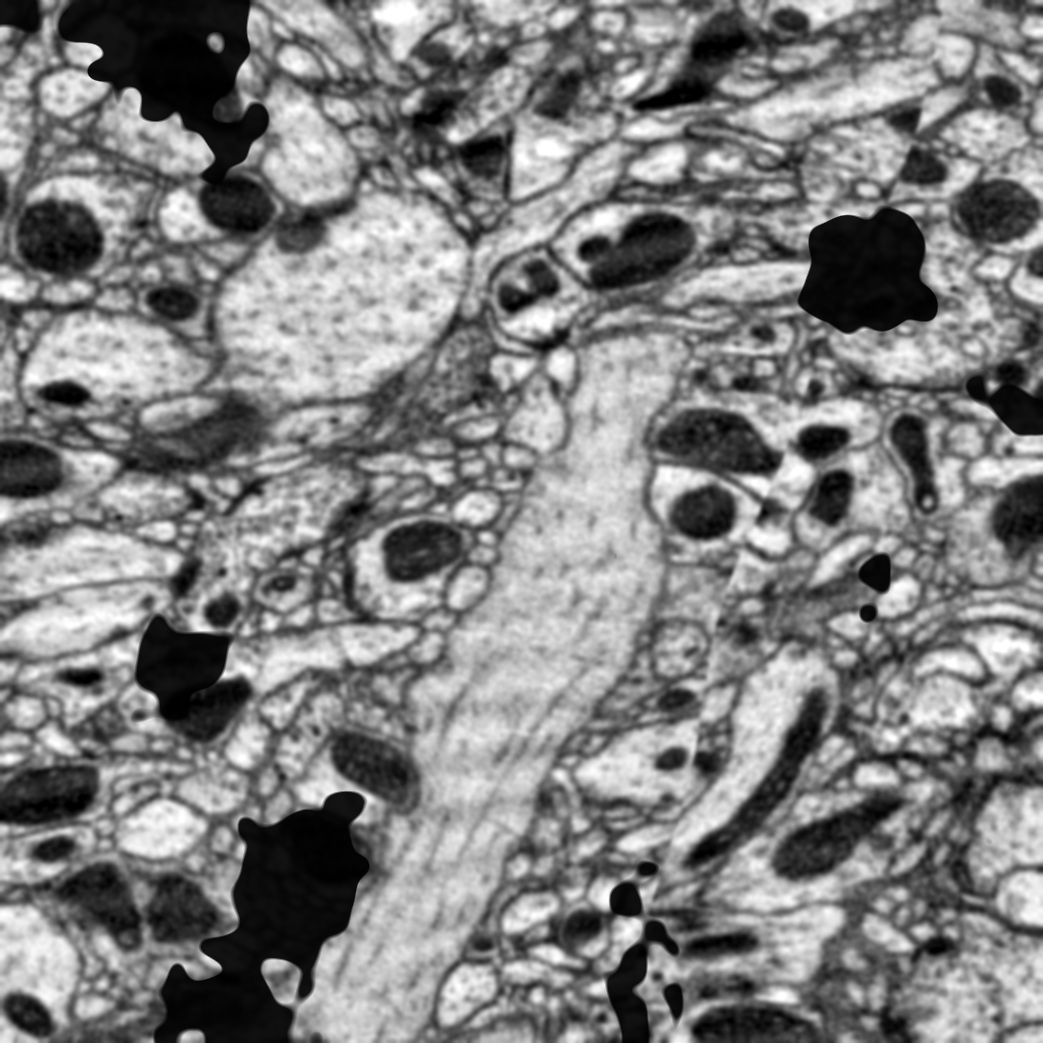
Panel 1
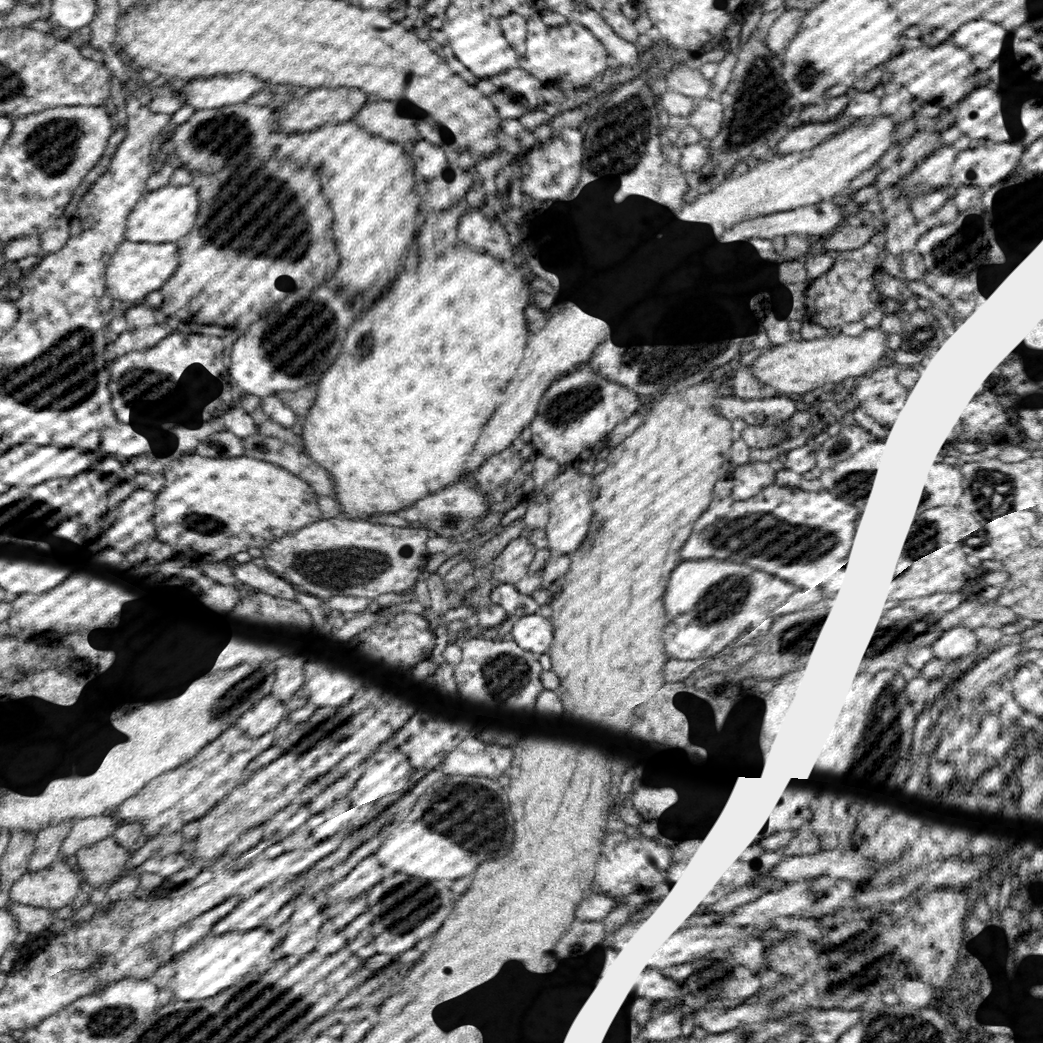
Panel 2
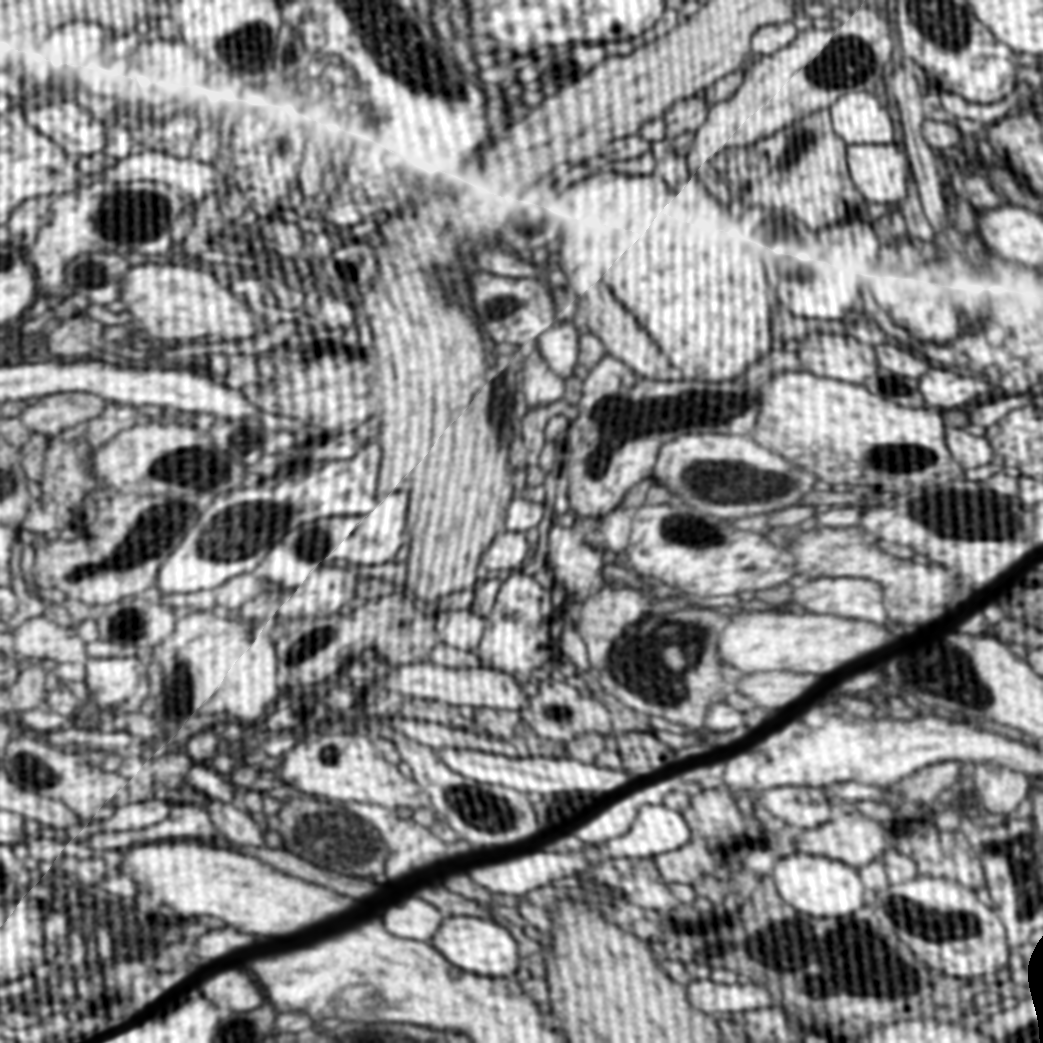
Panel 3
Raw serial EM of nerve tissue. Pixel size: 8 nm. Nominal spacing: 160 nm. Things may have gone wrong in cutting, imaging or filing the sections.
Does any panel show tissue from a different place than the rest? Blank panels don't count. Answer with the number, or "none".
none

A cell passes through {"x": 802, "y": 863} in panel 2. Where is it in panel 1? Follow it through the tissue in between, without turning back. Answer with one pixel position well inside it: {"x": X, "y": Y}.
{"x": 646, "y": 837}

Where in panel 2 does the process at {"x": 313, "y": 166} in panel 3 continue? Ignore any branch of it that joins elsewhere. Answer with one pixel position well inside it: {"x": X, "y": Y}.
{"x": 707, "y": 117}

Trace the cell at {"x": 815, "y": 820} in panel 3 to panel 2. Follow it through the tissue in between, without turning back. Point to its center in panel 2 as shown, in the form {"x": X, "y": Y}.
{"x": 196, "y": 930}

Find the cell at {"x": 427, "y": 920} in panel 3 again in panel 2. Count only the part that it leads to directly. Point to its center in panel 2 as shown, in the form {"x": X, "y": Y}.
{"x": 662, "y": 1026}

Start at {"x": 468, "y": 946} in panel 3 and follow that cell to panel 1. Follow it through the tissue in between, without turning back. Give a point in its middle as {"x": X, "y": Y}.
{"x": 466, "y": 989}

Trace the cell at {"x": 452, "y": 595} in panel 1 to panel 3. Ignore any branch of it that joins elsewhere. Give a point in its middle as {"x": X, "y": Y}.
{"x": 465, "y": 629}

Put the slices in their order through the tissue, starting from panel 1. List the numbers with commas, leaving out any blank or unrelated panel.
1, 2, 3

